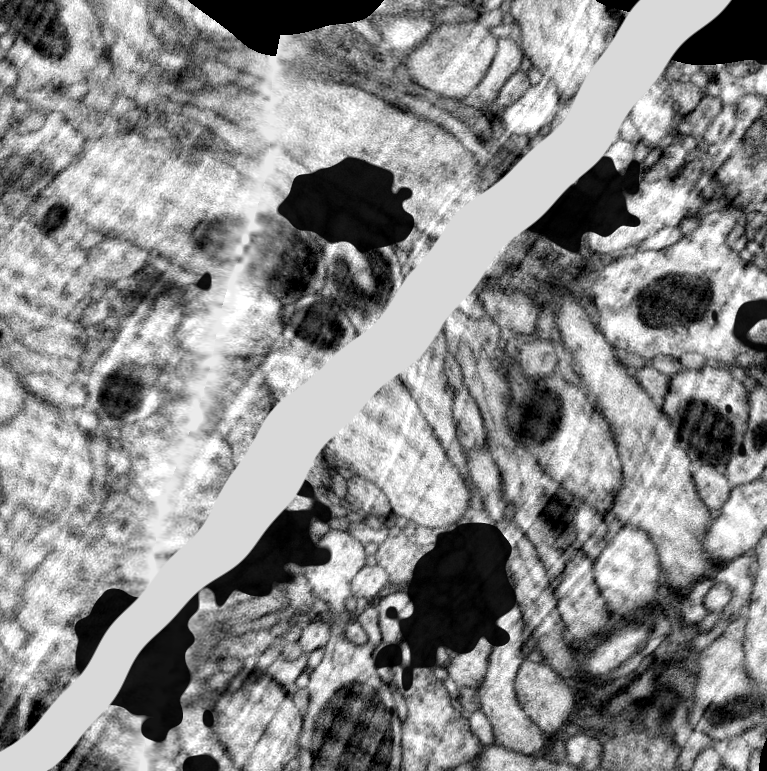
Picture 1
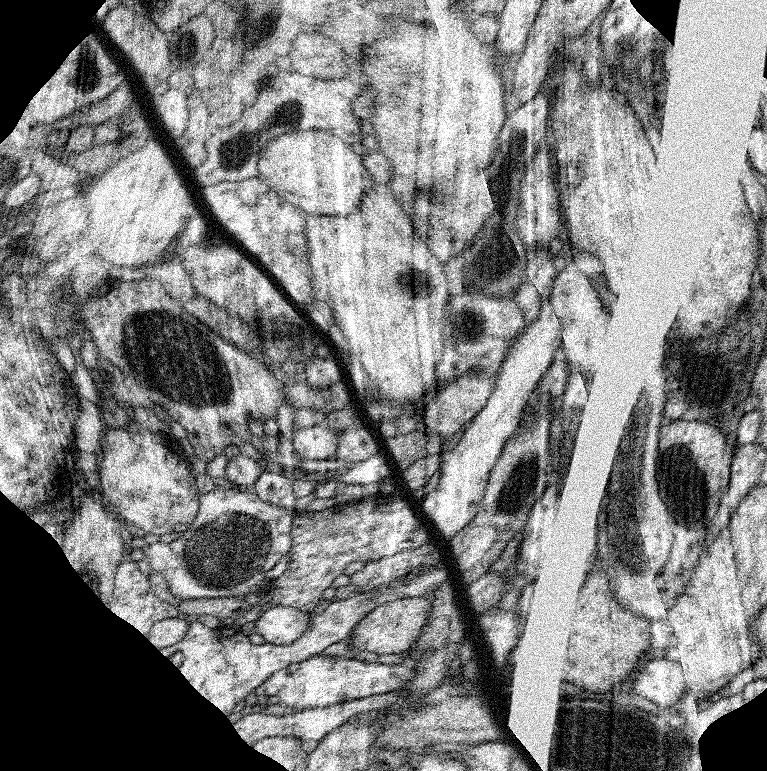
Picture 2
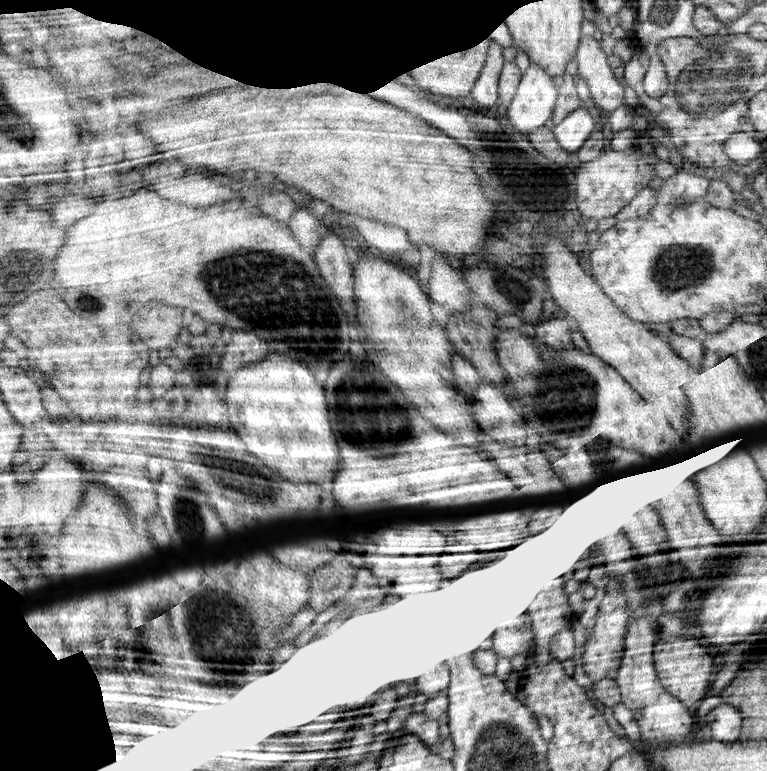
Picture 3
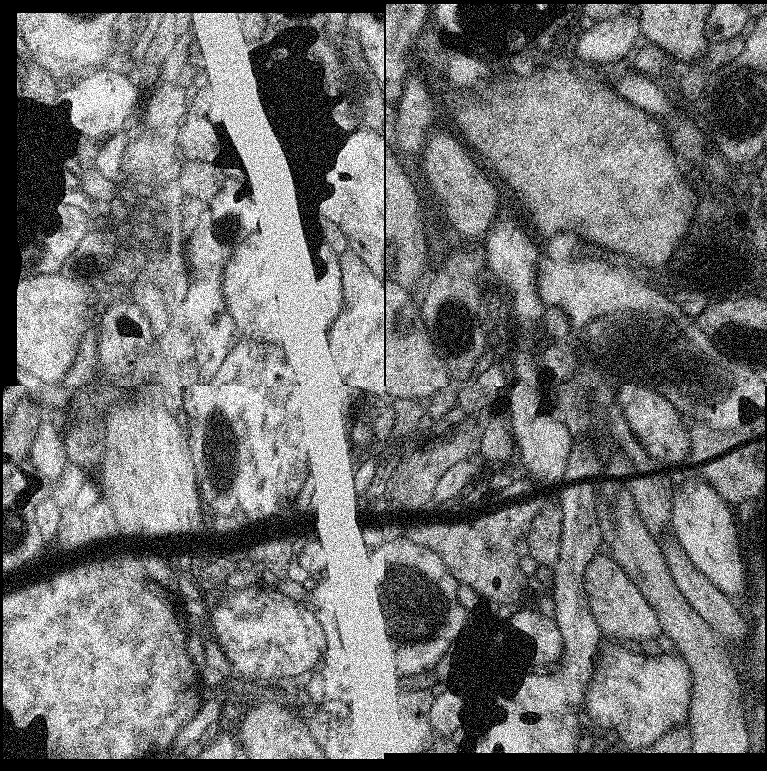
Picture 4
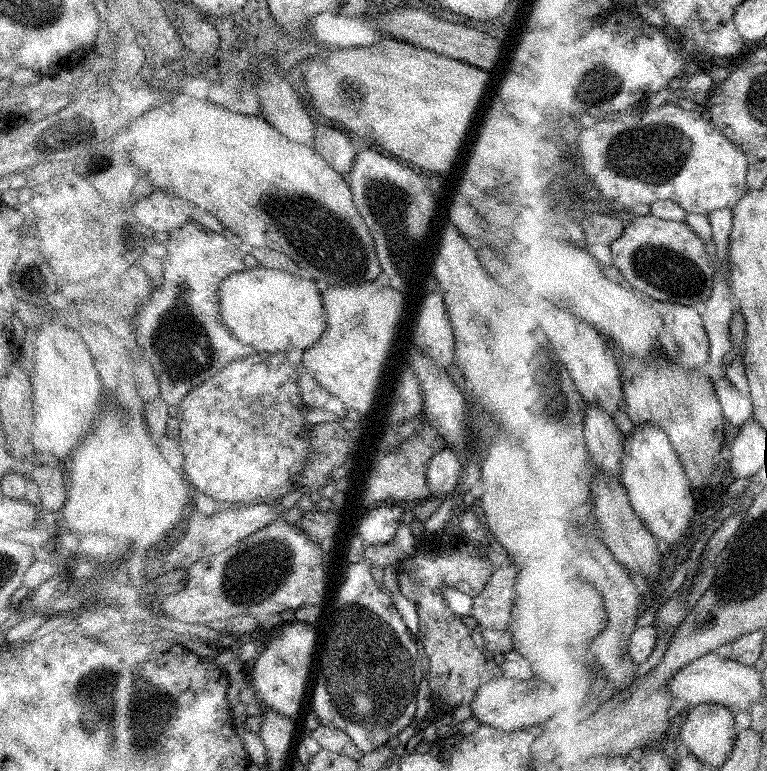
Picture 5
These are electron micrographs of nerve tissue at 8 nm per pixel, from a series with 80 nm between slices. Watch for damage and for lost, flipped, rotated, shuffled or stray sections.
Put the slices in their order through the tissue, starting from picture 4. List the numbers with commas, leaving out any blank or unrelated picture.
4, 2, 5, 1, 3

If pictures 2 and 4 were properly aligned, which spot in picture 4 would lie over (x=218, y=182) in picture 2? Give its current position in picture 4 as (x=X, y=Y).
(x=220, y=369)

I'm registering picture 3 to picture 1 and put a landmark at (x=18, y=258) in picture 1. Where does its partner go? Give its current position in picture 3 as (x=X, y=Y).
(x=69, y=341)

